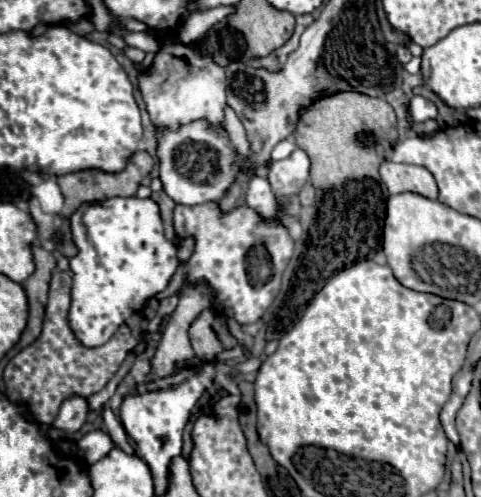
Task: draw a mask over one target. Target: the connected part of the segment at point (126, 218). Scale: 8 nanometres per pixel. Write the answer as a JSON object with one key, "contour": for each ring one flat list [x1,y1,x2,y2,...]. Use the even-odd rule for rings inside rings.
{"contour":[[109,198,84,206,82,214,79,210,70,217,79,254,71,258,73,286,67,318,75,338,95,348,105,344,149,298,167,288,179,260,175,244,163,234,159,206,151,198]]}

